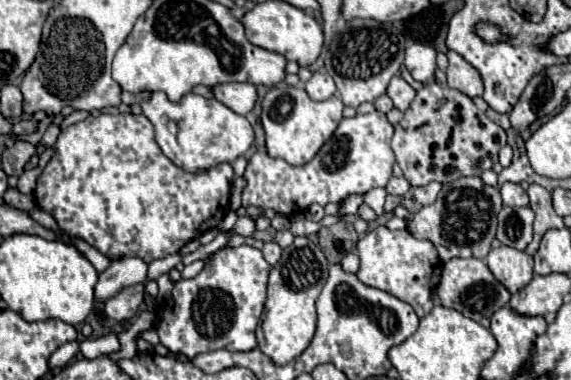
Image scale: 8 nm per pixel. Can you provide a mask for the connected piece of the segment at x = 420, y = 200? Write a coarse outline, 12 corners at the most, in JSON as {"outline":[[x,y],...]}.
{"outline":[[433,181],[413,187],[417,205],[429,205],[437,199],[441,183]]}

